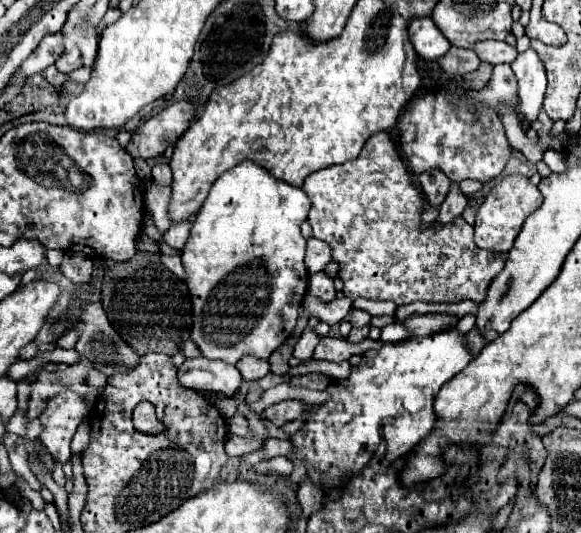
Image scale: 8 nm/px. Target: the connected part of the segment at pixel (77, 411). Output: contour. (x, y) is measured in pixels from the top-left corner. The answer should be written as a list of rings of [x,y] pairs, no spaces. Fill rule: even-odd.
[[[62,388],[58,396],[54,396],[46,410],[40,414],[42,434],[40,442],[48,448],[56,462],[68,462],[72,456],[70,442],[76,434],[78,424],[86,418],[88,406],[82,396],[72,392],[70,388]]]

